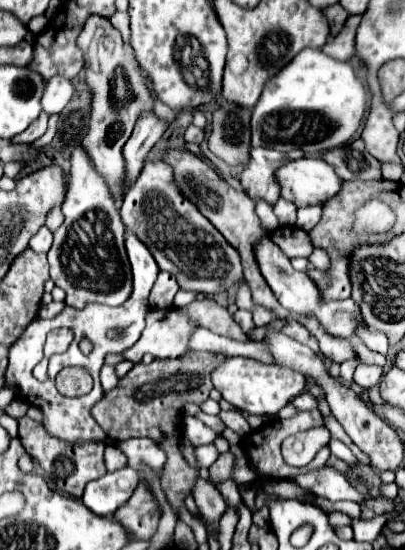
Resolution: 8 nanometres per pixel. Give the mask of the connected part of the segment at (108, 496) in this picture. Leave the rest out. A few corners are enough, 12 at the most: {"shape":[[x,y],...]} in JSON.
{"shape":[[131,467],[91,481],[83,503],[111,517],[135,491]]}

